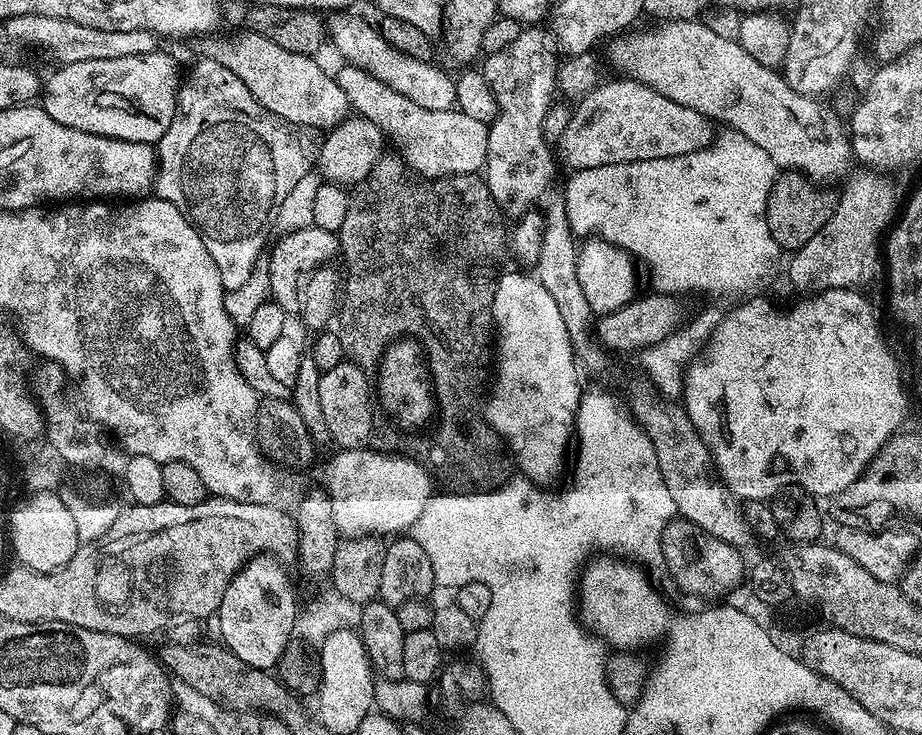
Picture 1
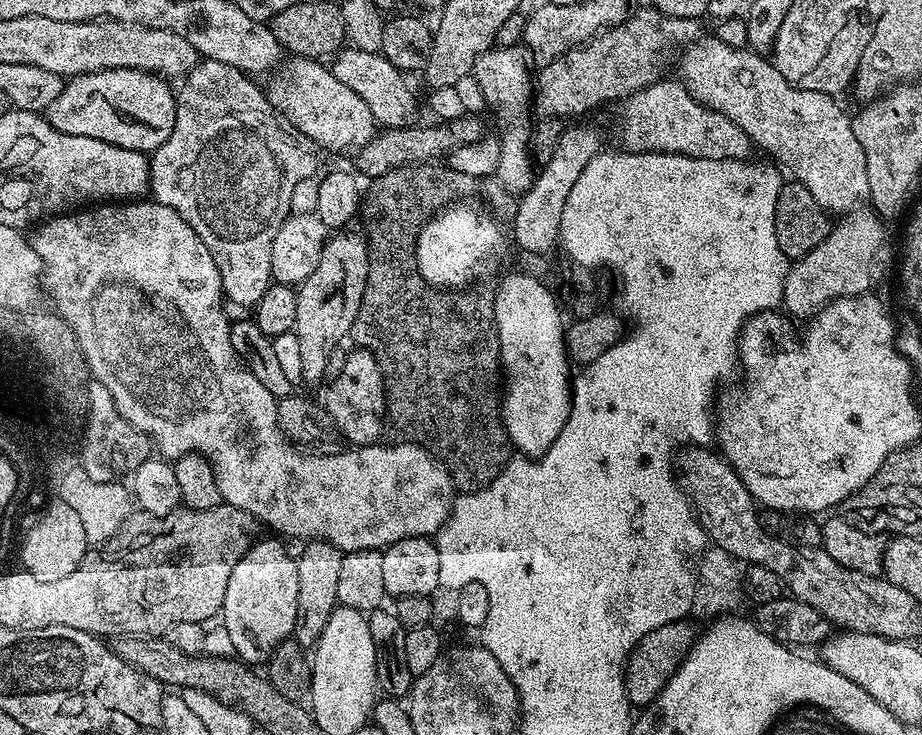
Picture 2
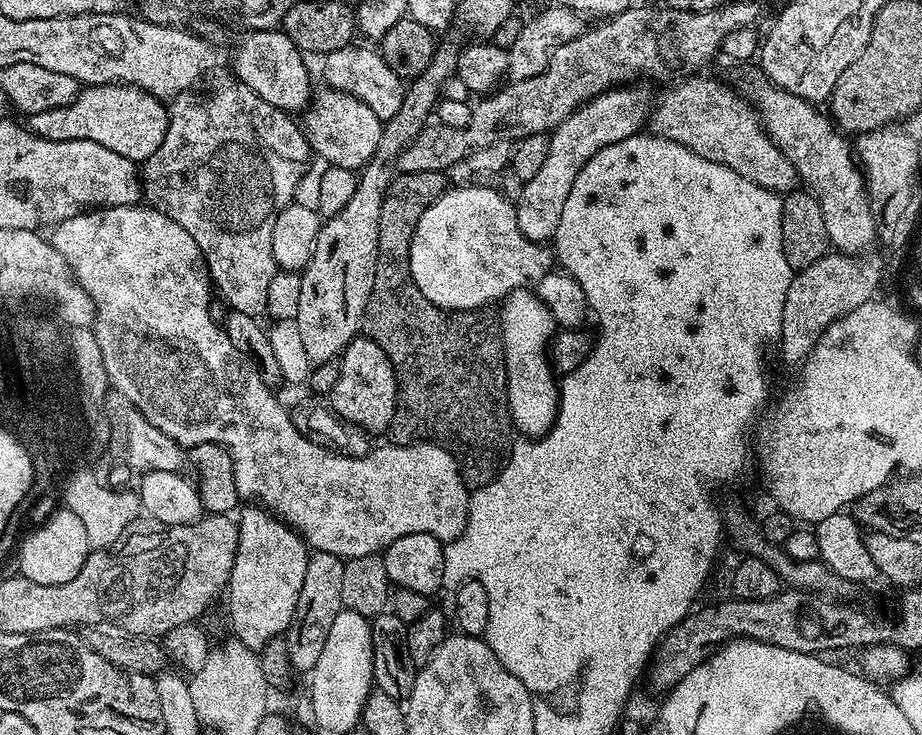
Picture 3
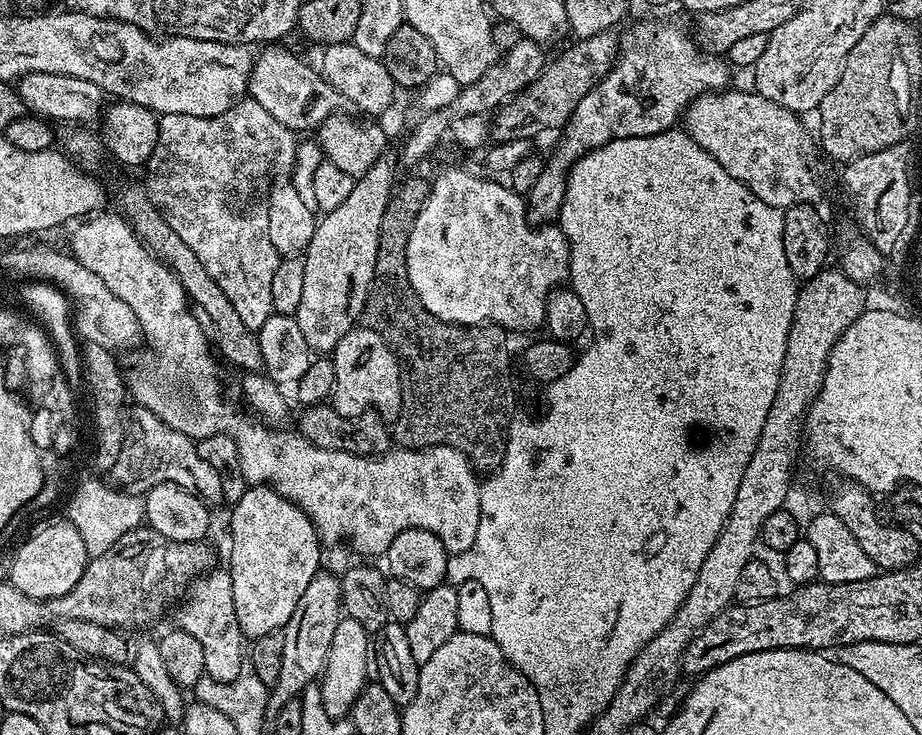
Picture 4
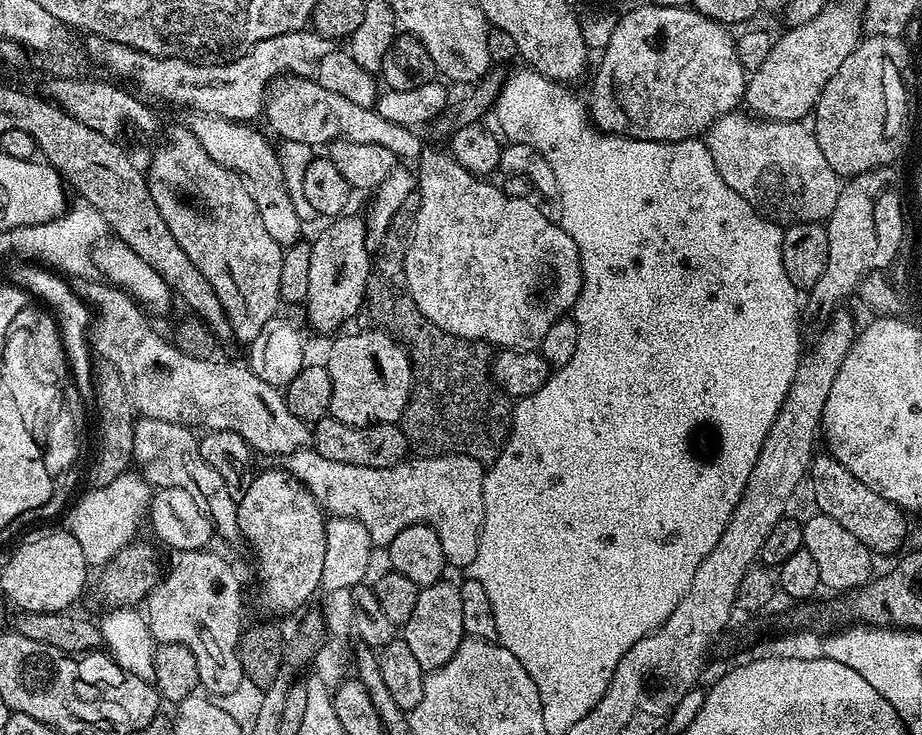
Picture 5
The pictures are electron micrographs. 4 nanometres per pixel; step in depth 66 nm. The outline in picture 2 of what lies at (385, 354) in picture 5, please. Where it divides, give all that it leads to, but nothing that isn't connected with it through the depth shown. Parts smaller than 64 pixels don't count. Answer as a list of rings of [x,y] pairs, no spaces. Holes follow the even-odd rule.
[[[367,347],[349,351],[342,372],[330,380],[328,393],[322,399],[322,408],[332,425],[352,446],[367,446],[381,439],[380,431],[386,428],[386,389],[384,372],[375,351]]]

